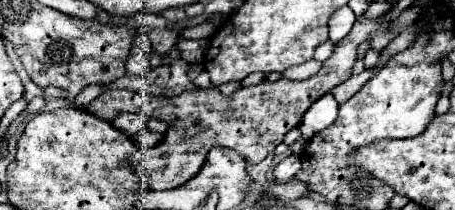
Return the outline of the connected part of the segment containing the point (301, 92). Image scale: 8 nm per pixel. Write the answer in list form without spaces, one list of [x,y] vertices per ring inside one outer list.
[[[359,16],[349,36],[345,36],[339,44],[335,44],[331,58],[323,62],[321,70],[307,80],[301,82],[287,78],[281,78],[277,82],[265,80],[257,86],[239,88],[229,96],[221,94],[217,88],[183,92],[177,98],[155,98],[131,90],[105,90],[101,96],[97,96],[91,102],[89,112],[107,122],[109,122],[109,114],[121,114],[121,112],[135,112],[135,114],[143,114],[145,118],[165,120],[169,128],[163,140],[157,146],[148,148],[143,152],[143,156],[141,151],[137,150],[131,155],[131,164],[135,172],[139,172],[141,176],[143,190],[147,188],[171,190],[185,184],[201,170],[201,164],[205,162],[205,156],[213,146],[227,146],[239,152],[247,162],[253,164],[261,162],[267,154],[275,150],[277,144],[283,142],[285,134],[291,128],[299,126],[303,114],[309,110],[309,106],[315,100],[319,100],[323,94],[331,92],[335,86],[351,78],[353,64],[357,58],[357,46],[361,42],[369,40],[369,46],[373,50],[383,50],[395,36],[397,32],[391,32],[391,22],[387,22],[385,16],[379,18]]]

